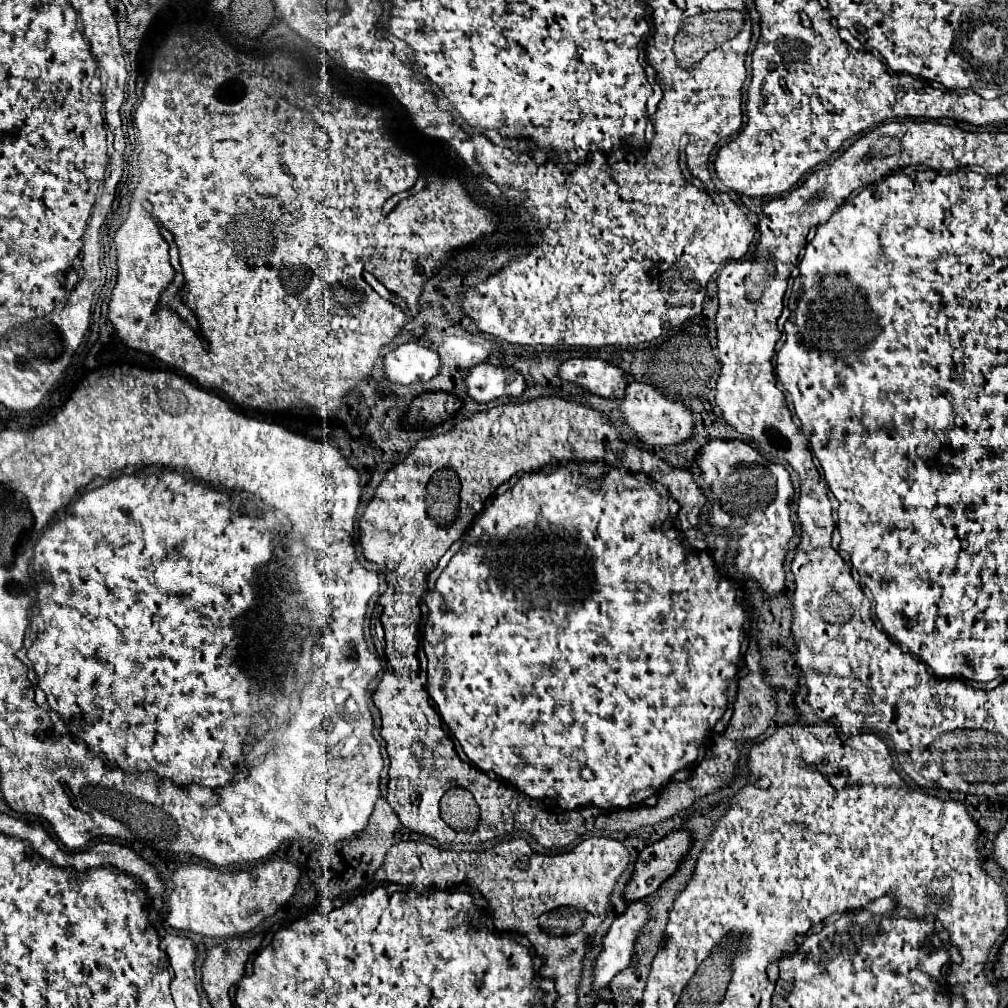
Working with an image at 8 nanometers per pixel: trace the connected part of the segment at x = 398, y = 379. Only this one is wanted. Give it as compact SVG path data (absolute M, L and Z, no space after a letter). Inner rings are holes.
M404 343L384 357L384 377L400 385L430 381L438 373L438 367L438 353L418 343Z

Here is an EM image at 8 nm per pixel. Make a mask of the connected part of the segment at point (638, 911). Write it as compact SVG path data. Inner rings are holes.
M642 901L630 903L628 911L614 919L612 927L602 939L602 949L594 959L592 995L598 995L610 983L610 979L630 963L634 939L646 919L648 907Z

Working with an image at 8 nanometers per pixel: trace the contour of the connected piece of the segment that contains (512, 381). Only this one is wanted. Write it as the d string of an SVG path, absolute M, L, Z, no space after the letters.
M490 363L470 367L462 381L466 393L478 403L488 403L502 395L520 397L526 387L526 381L518 371L512 367L494 367Z

